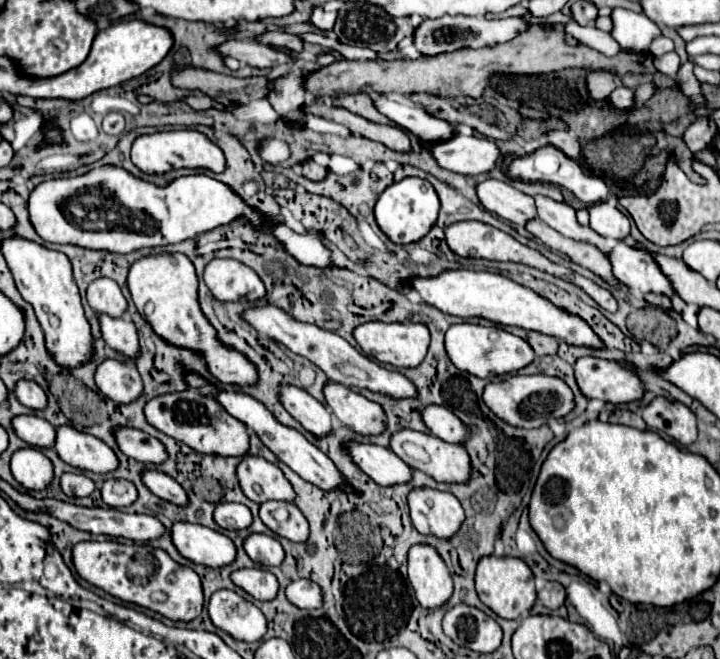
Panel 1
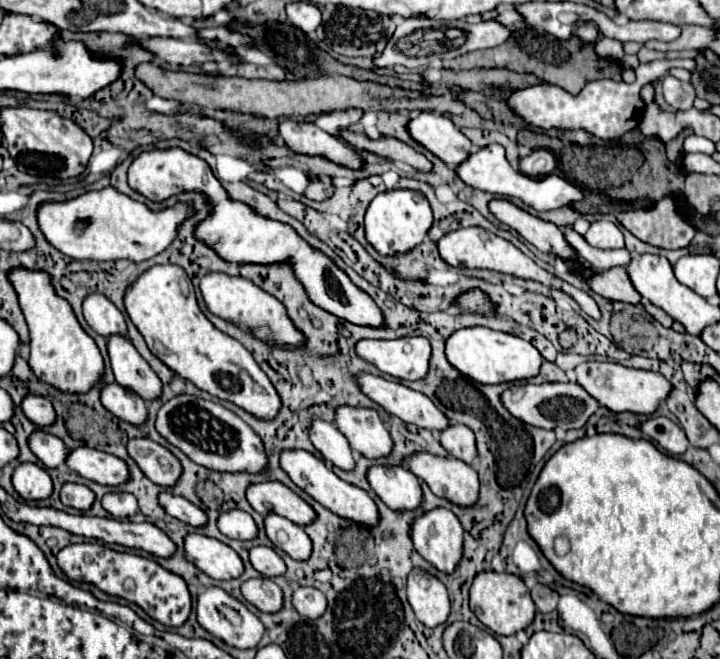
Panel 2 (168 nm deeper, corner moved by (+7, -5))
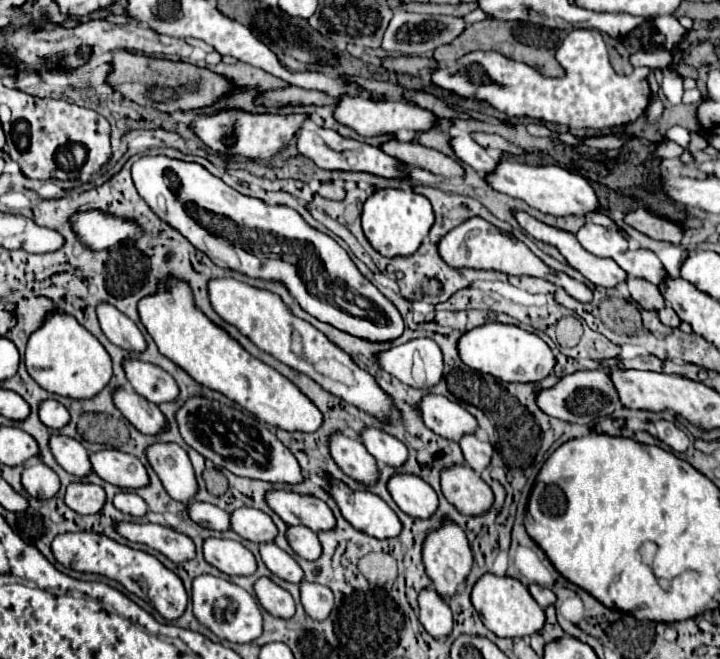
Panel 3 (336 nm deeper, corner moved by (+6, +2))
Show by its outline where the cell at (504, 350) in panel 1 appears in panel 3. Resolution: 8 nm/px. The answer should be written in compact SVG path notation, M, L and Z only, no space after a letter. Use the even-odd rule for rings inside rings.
M491 321L471 331L465 331L457 341L457 351L467 367L481 373L491 373L493 377L507 383L541 381L555 367L555 357L543 339L539 339L535 333L527 333L515 325L505 325L499 321Z

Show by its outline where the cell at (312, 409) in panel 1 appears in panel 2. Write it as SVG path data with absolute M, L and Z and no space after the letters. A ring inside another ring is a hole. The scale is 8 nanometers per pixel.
M314 420L310 430L310 440L314 448L324 456L324 460L328 460L332 466L340 470L356 468L356 460L352 456L348 440L334 424L324 420Z

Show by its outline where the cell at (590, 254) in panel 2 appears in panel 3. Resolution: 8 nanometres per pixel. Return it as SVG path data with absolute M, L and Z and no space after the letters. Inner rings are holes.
M631 247L625 253L621 253L619 257L615 257L615 263L633 277L643 277L651 283L657 285L657 281L661 281L661 277L665 277L665 269L661 265L661 261L657 259L657 255L653 251L641 249L641 247Z

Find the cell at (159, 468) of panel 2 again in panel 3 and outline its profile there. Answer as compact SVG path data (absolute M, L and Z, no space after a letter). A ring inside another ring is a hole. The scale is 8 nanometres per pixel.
M153 443L145 449L145 455L165 491L175 501L183 503L197 493L193 465L185 449L181 449L177 443Z

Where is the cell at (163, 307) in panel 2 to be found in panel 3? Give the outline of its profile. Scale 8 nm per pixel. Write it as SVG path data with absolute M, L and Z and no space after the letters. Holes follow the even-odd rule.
M167 277L163 281L159 281L157 291L153 295L143 297L139 301L137 309L139 309L141 323L145 325L147 333L157 343L159 351L165 357L169 357L173 363L177 363L183 371L187 371L199 385L205 385L209 389L223 393L225 397L229 397L231 401L239 403L243 409L253 413L257 419L265 421L273 427L285 429L285 431L295 431L295 429L297 431L315 431L321 425L323 417L321 417L319 409L289 379L285 379L281 373L277 373L275 369L271 369L263 361L255 359L251 353L247 353L239 341L235 341L225 329L215 325L203 311L197 309L195 299L193 299L193 291L185 279Z

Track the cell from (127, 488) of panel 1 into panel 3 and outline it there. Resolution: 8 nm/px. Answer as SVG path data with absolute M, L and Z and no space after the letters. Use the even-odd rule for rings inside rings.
M121 491L115 495L113 499L113 505L121 511L121 513L129 513L133 517L141 517L145 515L147 511L147 503L137 495L137 493L131 493L131 491Z

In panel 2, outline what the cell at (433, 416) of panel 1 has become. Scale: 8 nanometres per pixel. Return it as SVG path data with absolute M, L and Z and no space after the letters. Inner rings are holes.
M454 424L454 426L446 428L440 436L440 442L448 450L450 456L454 456L466 464L474 464L474 460L478 458L474 432L464 424Z

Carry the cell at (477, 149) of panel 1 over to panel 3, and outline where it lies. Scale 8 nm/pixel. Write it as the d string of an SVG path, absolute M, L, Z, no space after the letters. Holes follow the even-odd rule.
M501 159L497 163L497 167L485 175L485 181L491 189L495 189L499 193L507 193L517 199L523 199L527 205L539 209L541 213L549 213L549 215L581 213L589 219L599 205L589 181L583 175L571 173L559 165L535 165L533 167L533 165L523 165L517 161Z

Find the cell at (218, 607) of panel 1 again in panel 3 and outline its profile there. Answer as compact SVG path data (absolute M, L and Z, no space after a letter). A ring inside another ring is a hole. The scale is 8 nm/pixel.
M199 575L193 579L191 603L199 623L209 627L219 639L227 639L231 643L249 643L261 637L261 631L263 631L261 611L253 601L253 597L245 589L237 587L235 583L229 583L213 575Z

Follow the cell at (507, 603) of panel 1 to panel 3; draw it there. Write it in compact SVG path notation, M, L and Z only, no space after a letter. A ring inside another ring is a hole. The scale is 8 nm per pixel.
M485 573L473 587L471 591L471 603L475 607L475 611L481 615L483 625L493 631L497 637L525 637L525 635L533 635L537 633L543 623L545 623L545 613L543 609L537 605L537 601L533 601L529 589L513 577L499 577L493 573Z

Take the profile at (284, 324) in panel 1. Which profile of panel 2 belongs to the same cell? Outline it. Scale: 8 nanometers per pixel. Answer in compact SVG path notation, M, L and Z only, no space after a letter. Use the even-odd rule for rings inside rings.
M358 374L358 384L366 396L404 422L416 424L418 428L426 428L430 432L442 432L452 426L452 420L448 420L428 396L406 388L400 382L390 382L372 374Z

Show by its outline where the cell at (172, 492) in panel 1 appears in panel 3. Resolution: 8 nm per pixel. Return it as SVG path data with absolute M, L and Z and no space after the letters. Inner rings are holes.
M187 501L185 503L189 517L199 523L201 527L215 529L215 531L227 531L229 529L229 515L223 509L217 509L211 503L201 503L201 501Z

